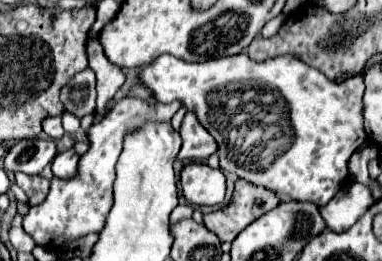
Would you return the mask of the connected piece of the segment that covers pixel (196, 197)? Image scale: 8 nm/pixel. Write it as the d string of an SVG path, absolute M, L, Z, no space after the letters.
M191 162L183 166L179 184L187 202L197 206L221 204L225 198L225 176L203 162Z

